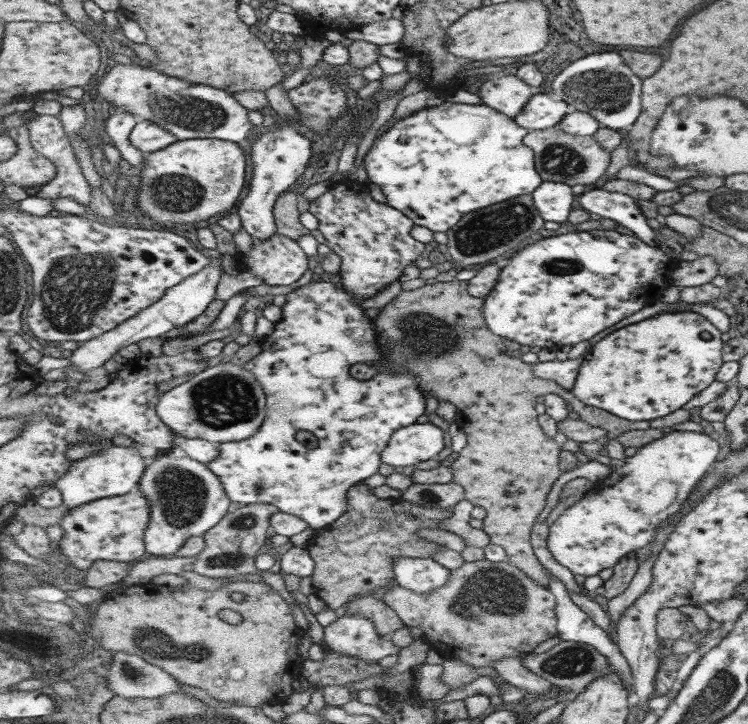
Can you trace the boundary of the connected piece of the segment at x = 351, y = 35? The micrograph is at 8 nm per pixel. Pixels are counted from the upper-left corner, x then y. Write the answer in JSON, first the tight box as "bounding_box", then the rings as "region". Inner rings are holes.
{"bounding_box":[341,18,406,49],"region":[[[391,18],[383,22],[373,22],[369,26],[351,30],[351,32],[341,33],[347,40],[366,41],[375,45],[379,45],[384,49],[395,49],[403,42],[406,27],[403,20]]]}

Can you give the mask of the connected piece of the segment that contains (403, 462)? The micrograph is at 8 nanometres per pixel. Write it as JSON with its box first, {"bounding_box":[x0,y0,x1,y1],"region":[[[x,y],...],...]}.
{"bounding_box":[382,422,445,467],"region":[[[429,422],[415,423],[399,429],[393,434],[388,447],[382,452],[382,462],[400,467],[419,467],[420,462],[428,461],[431,463],[431,458],[435,458],[443,450],[445,450],[445,436],[443,436],[443,430],[439,426]]]}

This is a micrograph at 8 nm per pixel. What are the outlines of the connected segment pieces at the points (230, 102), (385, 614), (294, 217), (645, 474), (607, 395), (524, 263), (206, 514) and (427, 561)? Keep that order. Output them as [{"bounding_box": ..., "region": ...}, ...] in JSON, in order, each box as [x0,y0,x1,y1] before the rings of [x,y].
[{"bounding_box":[98,63,253,143],"region":[[[115,63],[100,82],[98,99],[113,104],[137,120],[150,120],[172,132],[178,140],[221,139],[237,143],[249,136],[253,128],[249,112],[233,94],[205,84],[194,84],[175,76],[167,76],[147,63]]]},{"bounding_box":[347,595,406,638],"region":[[[363,595],[362,597],[354,598],[348,603],[347,613],[349,614],[364,614],[371,619],[375,624],[375,630],[381,636],[389,638],[396,630],[399,630],[406,625],[397,611],[390,607],[383,598],[373,595]]]},{"bounding_box":[274,192,309,240],"region":[[[287,192],[278,198],[274,208],[274,215],[278,226],[278,232],[297,240],[300,236],[309,234],[309,231],[299,222],[299,206],[297,206],[297,194]]]},{"bounding_box":[549,431,719,577],"region":[[[673,431],[638,450],[631,446],[625,447],[625,464],[617,468],[605,481],[592,483],[591,488],[595,490],[595,494],[589,494],[587,499],[569,507],[550,526],[549,552],[573,575],[588,577],[598,575],[607,568],[613,569],[629,552],[633,554],[637,549],[655,542],[659,526],[683,510],[695,485],[713,468],[715,460],[719,458],[719,443],[714,434]]]},{"bounding_box":[573,310,723,420],"region":[[[691,310],[661,313],[625,325],[596,342],[582,362],[573,392],[586,405],[602,408],[627,420],[663,418],[685,408],[699,392],[717,381],[716,376],[723,366],[723,347],[721,332],[702,314]]]},{"bounding_box":[482,230,681,352],"region":[[[591,230],[591,231],[575,231],[569,234],[561,234],[561,236],[553,236],[553,238],[545,238],[545,240],[539,240],[535,244],[527,245],[524,249],[517,251],[510,257],[508,263],[501,269],[501,274],[496,284],[496,288],[486,298],[486,303],[482,308],[483,314],[486,317],[486,323],[488,327],[497,335],[507,338],[509,340],[518,342],[523,346],[529,346],[538,349],[549,349],[557,352],[561,350],[563,346],[569,346],[579,344],[583,340],[589,340],[593,336],[597,336],[599,332],[603,332],[605,328],[613,326],[613,324],[619,324],[621,320],[633,316],[635,312],[639,312],[641,308],[645,306],[651,306],[655,304],[657,300],[661,300],[663,292],[669,285],[673,285],[673,274],[677,264],[681,262],[680,259],[671,259],[663,250],[660,250],[657,245],[652,246],[643,242],[635,234],[632,236],[620,234],[614,230]]]},{"bounding_box":[137,450,231,557],"region":[[[176,450],[169,453],[157,454],[155,460],[146,468],[142,476],[142,482],[137,489],[147,497],[151,503],[151,522],[146,532],[146,551],[154,557],[177,557],[177,551],[193,536],[205,535],[215,528],[231,510],[230,496],[227,496],[223,481],[213,472],[211,466],[203,461],[195,460],[193,457]]]},{"bounding_box":[395,558,451,595],"region":[[[399,558],[395,562],[398,584],[422,595],[444,587],[449,582],[451,572],[432,558]]]}]

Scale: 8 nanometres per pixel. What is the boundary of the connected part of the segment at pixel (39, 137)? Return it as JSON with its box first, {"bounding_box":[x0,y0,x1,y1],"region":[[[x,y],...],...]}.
{"bounding_box":[14,112,92,208],"region":[[[14,112],[14,116],[18,117],[20,124],[25,123],[30,132],[30,141],[34,148],[42,153],[49,160],[58,165],[58,175],[46,186],[41,187],[37,193],[41,198],[65,198],[65,196],[75,199],[77,202],[89,208],[90,200],[92,199],[92,187],[89,186],[81,166],[73,153],[74,147],[70,142],[70,136],[63,126],[63,121],[59,116],[55,115],[37,115],[35,112]]]}

